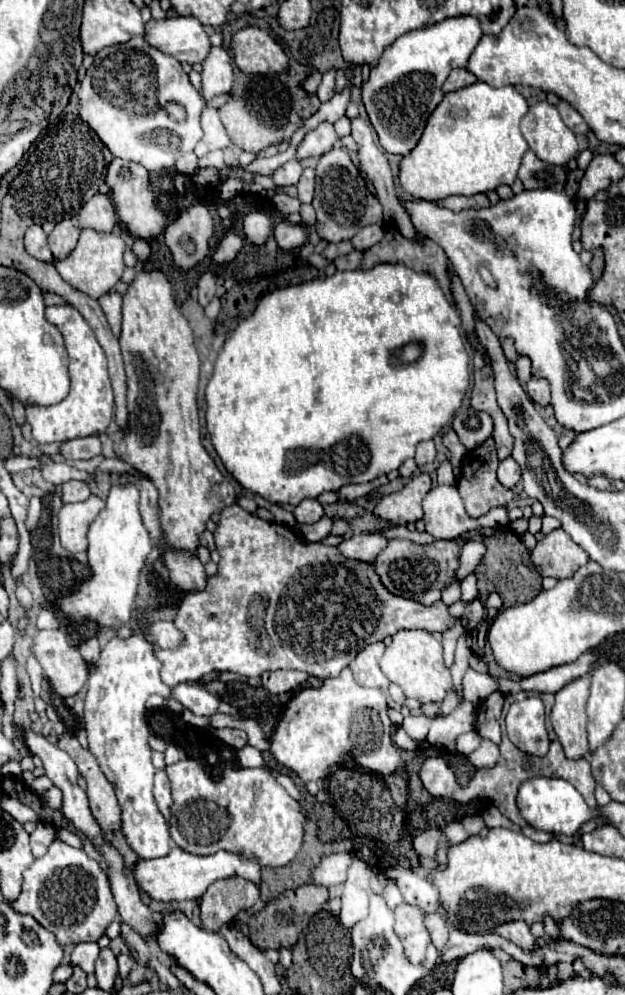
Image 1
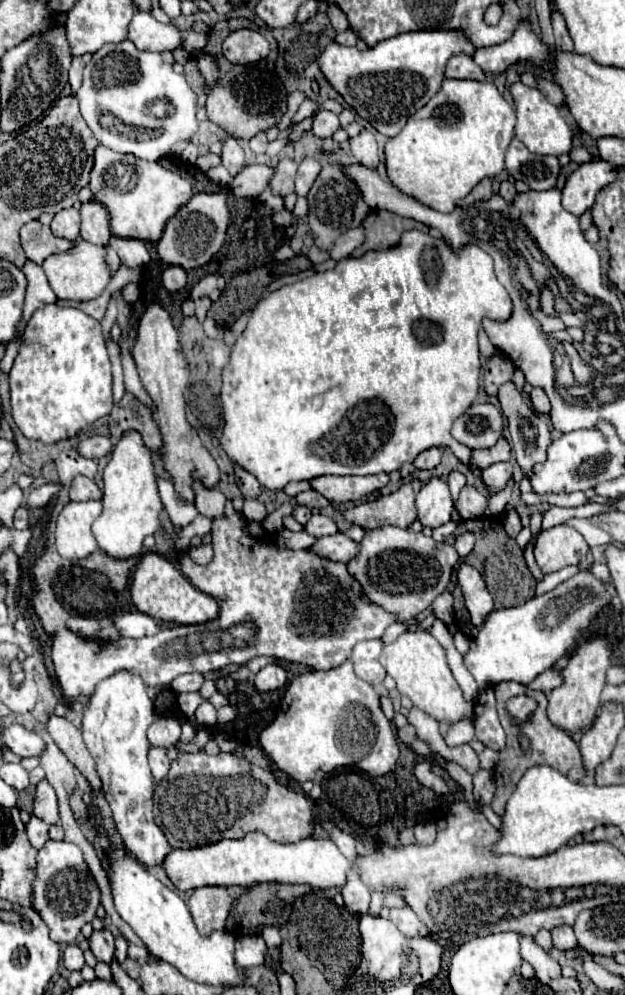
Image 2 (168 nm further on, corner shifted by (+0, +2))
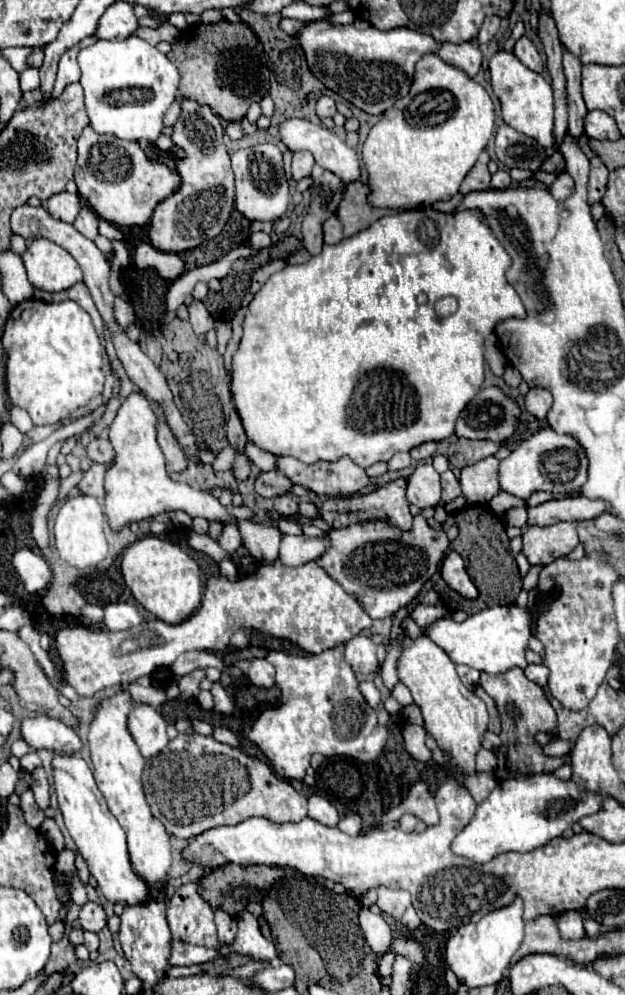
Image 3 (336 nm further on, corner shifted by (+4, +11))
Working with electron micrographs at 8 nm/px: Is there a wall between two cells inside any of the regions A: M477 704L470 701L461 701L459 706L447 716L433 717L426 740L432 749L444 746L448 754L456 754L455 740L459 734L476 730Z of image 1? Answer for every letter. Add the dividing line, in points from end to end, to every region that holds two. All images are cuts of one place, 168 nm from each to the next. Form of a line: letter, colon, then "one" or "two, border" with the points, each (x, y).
A: one

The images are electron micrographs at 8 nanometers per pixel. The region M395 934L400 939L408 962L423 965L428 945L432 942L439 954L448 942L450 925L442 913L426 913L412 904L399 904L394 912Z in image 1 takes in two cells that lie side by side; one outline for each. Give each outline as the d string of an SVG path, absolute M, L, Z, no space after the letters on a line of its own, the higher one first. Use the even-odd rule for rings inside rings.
M404 902L392 912L392 917L395 934L403 945L406 960L415 965L423 965L426 950L431 943L430 931L425 924L426 911Z
M427 913L425 924L430 931L432 944L436 946L439 954L443 953L446 942L448 942L450 929L446 916L442 913Z

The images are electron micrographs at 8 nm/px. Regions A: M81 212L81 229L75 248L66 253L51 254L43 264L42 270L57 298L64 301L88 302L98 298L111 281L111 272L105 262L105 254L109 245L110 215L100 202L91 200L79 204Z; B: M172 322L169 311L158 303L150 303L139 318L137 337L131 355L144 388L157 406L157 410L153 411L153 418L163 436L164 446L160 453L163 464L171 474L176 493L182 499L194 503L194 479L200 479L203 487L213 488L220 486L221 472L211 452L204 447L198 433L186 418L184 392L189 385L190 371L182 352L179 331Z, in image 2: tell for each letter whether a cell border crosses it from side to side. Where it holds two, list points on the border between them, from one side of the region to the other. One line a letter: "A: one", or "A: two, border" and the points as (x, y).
A: two, border (79, 239), (85, 239), (96, 245), (104, 245), (106, 247)
B: one

